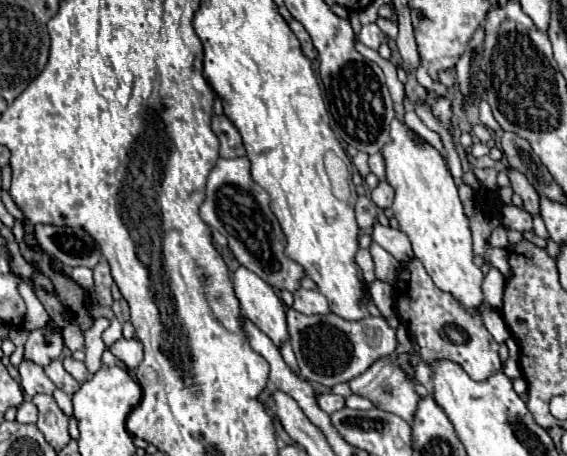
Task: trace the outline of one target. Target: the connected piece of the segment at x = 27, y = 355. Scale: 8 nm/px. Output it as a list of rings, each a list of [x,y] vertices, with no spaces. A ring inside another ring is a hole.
[[[46,327],[34,329],[28,333],[28,341],[24,345],[24,359],[46,367],[50,361],[58,359],[64,349],[62,333],[52,333]]]

